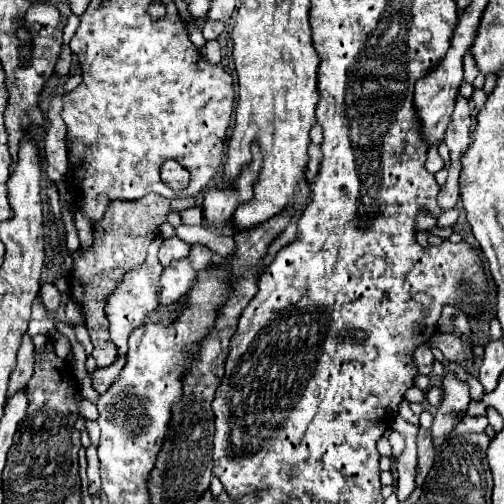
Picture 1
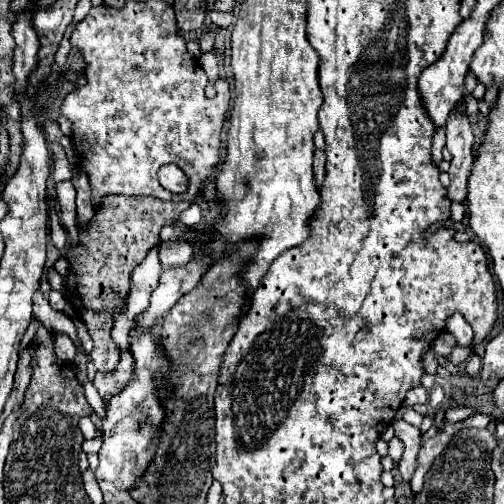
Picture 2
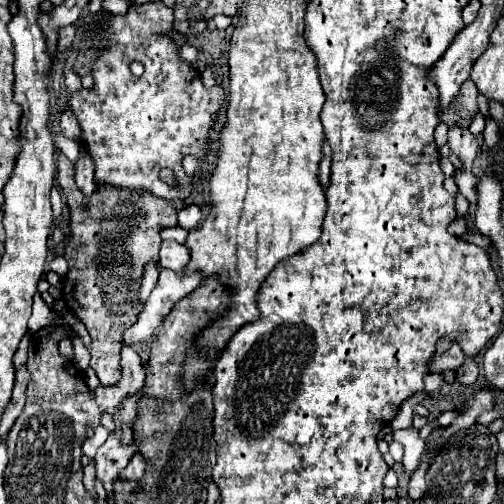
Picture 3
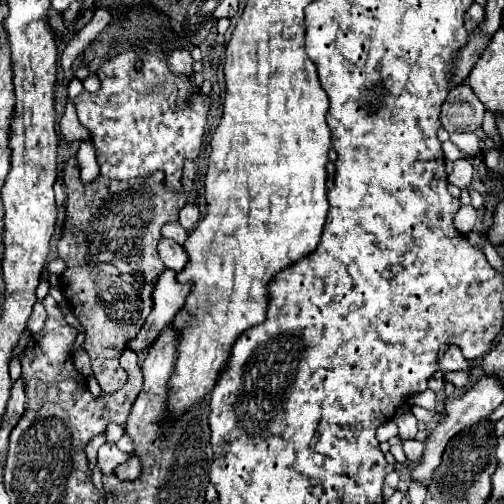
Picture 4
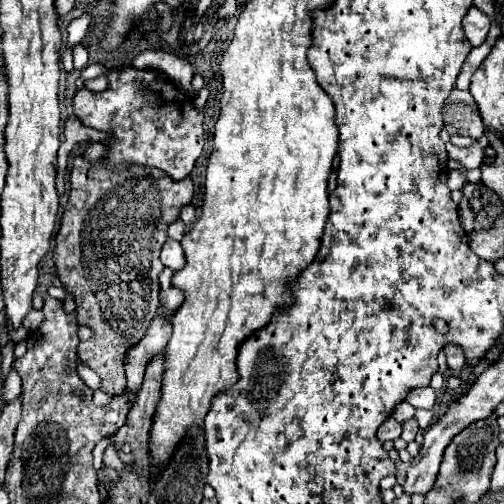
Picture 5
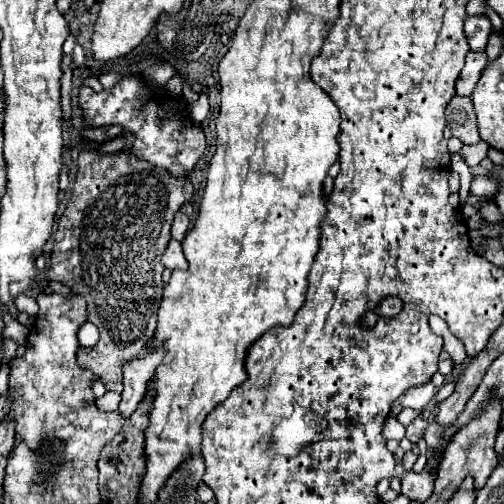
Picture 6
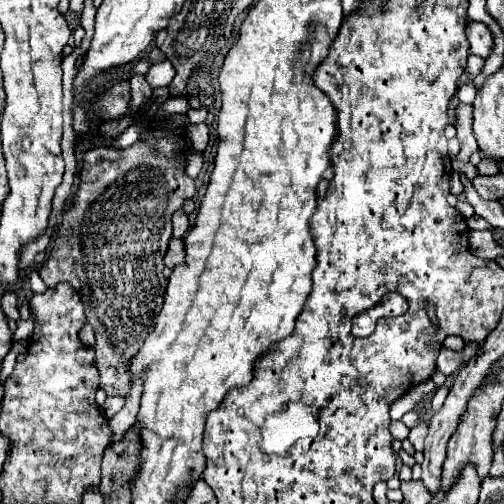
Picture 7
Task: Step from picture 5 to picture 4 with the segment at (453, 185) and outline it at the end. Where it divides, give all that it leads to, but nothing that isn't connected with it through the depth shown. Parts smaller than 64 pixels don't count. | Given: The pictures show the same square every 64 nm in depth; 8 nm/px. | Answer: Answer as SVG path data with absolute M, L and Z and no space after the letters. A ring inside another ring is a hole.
M458 159L453 162L453 172L448 176L448 182L465 189L470 185L473 174L473 165L467 160Z

